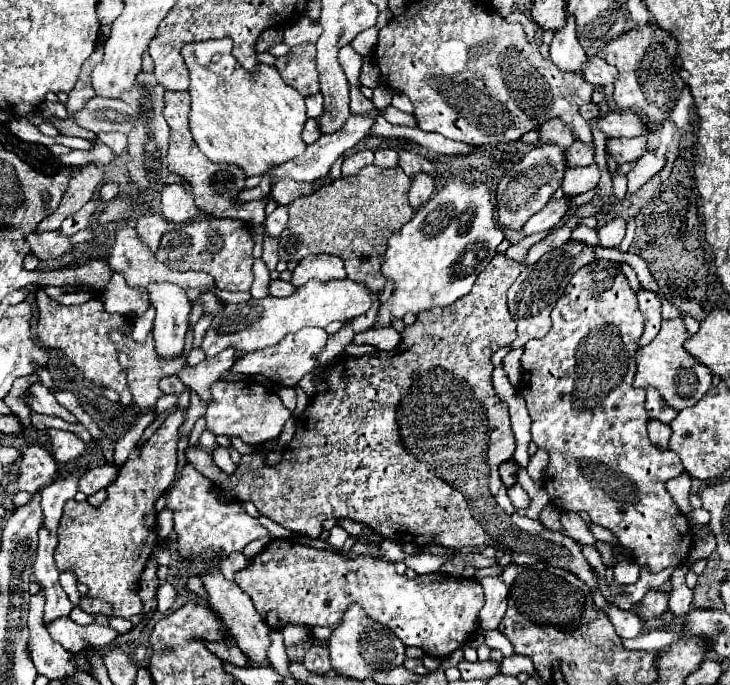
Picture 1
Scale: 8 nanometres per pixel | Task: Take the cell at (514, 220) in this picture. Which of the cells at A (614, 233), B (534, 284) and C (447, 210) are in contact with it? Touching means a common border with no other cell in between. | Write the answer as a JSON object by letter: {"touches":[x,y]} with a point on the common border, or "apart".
{"A":"apart","B":"apart","C":{"touches":[495,216]}}

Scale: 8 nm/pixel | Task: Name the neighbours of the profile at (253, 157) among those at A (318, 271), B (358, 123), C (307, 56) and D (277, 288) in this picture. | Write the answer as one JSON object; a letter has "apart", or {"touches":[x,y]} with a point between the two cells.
{"A":"apart","B":{"touches":[289,160]},"C":{"touches":[288,83]},"D":"apart"}

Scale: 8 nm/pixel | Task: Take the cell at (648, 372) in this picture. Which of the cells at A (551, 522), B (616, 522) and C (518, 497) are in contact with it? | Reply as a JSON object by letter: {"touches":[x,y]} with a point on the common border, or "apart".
{"A":"apart","B":{"touches":[635,372]},"C":"apart"}

